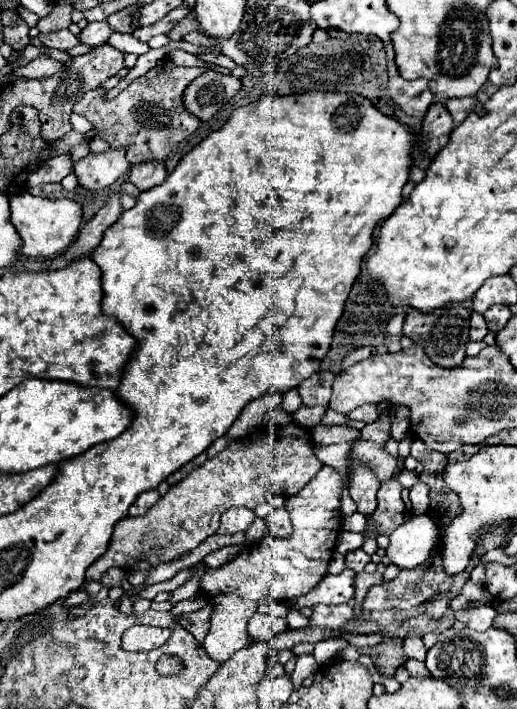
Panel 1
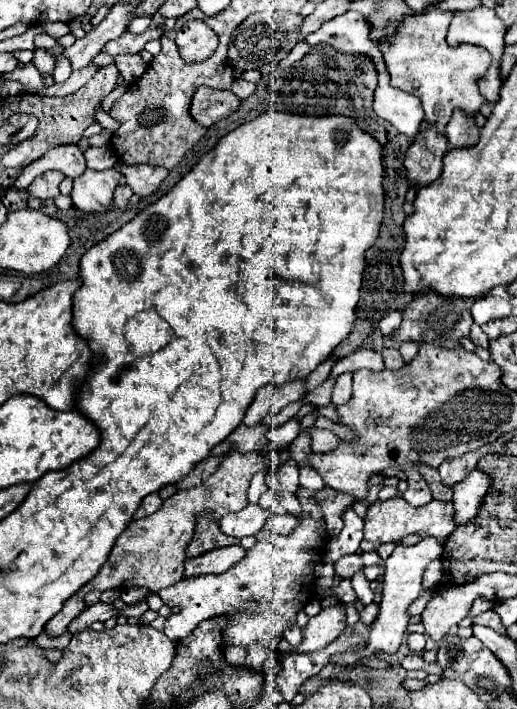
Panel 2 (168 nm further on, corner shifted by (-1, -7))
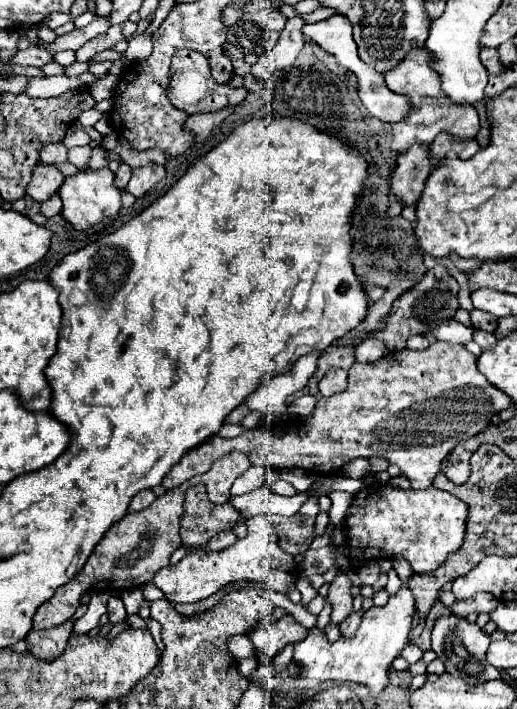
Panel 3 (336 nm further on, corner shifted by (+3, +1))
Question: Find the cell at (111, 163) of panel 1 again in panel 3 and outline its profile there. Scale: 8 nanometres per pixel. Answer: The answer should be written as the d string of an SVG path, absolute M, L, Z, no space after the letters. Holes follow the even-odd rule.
M85 168L79 170L77 174L65 178L63 186L59 188L59 196L63 200L63 216L69 220L77 230L87 230L89 226L101 222L103 218L115 214L121 208L121 192L113 184L113 172L105 168Z

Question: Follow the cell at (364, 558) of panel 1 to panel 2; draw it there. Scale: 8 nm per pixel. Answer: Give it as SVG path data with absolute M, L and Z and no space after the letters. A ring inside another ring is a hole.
M359 554L343 556L343 558L335 560L333 566L335 566L335 574L341 576L341 578L353 578L353 574L355 574L357 570L363 568L363 564L361 564L361 556L359 556Z

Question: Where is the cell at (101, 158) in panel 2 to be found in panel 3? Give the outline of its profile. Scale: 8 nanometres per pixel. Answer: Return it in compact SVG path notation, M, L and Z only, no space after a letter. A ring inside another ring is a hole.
M79 146L79 148L71 148L69 150L69 162L73 166L77 166L79 170L87 166L87 162L91 160L91 146Z

